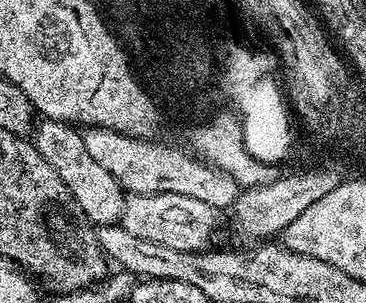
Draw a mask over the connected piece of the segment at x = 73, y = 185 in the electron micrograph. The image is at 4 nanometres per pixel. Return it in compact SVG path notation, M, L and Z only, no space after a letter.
M41 119L34 128L34 143L42 158L46 158L46 162L50 162L54 170L58 170L58 176L66 182L70 194L74 194L78 206L82 206L86 219L96 226L116 224L119 221L126 193L114 174L107 172L97 159L90 156L84 145L83 135L73 125L65 124L63 120Z

